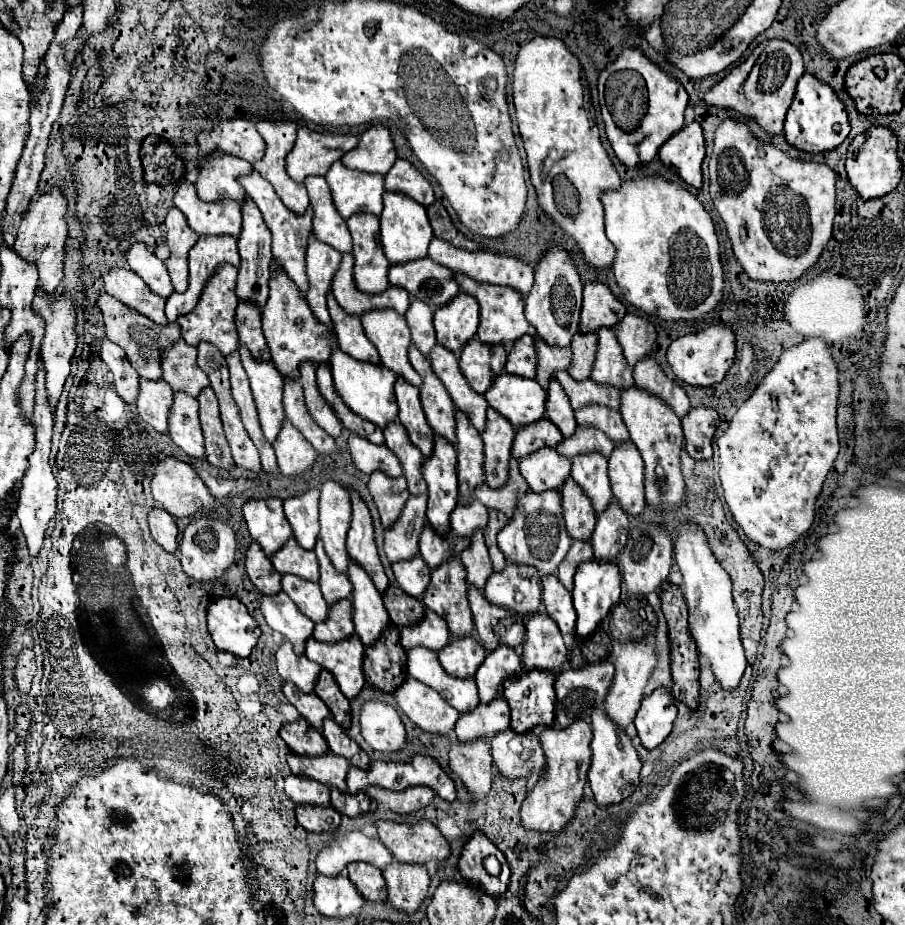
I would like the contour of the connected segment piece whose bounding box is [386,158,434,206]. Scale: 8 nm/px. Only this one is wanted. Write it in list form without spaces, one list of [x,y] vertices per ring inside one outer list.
[[[398,158],[386,174],[386,190],[404,192],[422,206],[430,206],[434,202],[434,190],[430,182],[408,160],[402,158]]]

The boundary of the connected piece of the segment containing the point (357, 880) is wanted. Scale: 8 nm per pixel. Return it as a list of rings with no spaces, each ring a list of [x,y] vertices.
[[[352,862],[348,864],[348,876],[366,900],[372,902],[386,900],[386,882],[376,866],[370,866],[366,862]]]

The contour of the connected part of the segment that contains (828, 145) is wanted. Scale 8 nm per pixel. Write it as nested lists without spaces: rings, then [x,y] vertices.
[[[808,72],[802,74],[784,122],[786,140],[792,146],[806,152],[826,152],[840,146],[846,140],[848,132],[850,132],[850,122],[848,122],[844,102],[836,96],[832,86],[818,80],[814,74],[808,74]]]

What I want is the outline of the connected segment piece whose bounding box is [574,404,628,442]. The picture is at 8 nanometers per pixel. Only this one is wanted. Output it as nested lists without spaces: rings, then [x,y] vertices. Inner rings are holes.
[[[590,404],[590,406],[582,406],[580,410],[574,410],[576,422],[580,426],[596,426],[600,428],[604,434],[608,434],[608,438],[612,438],[614,442],[624,442],[628,440],[628,430],[622,422],[620,412],[602,406],[602,404]]]

